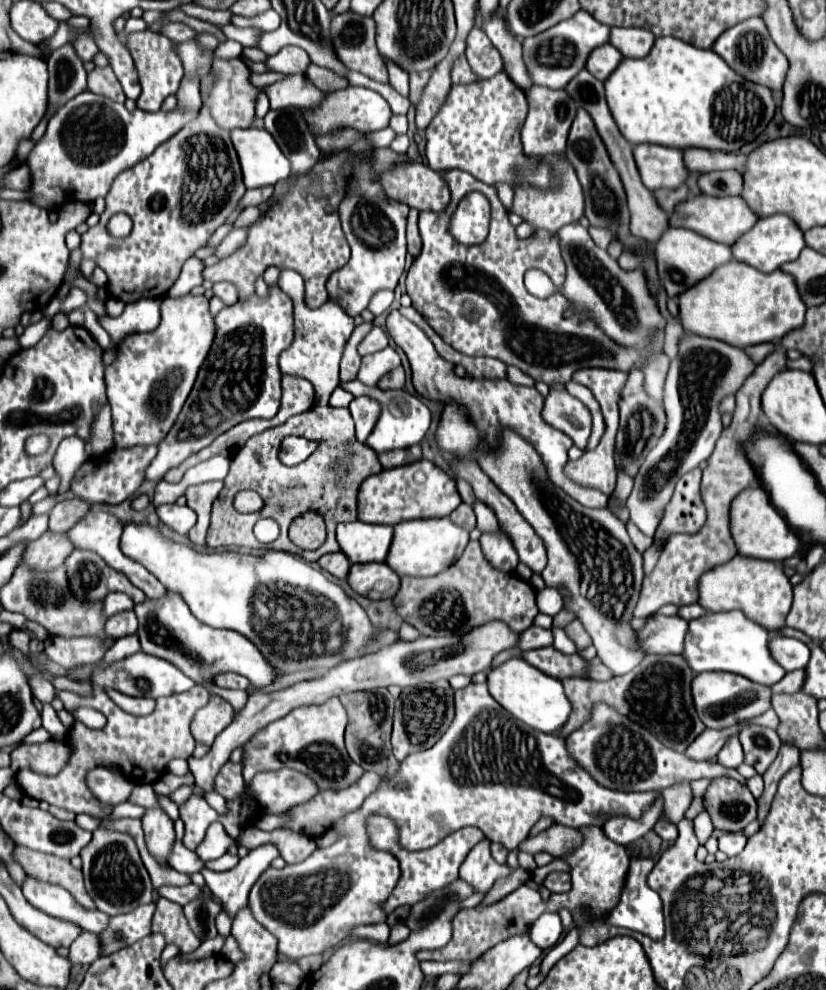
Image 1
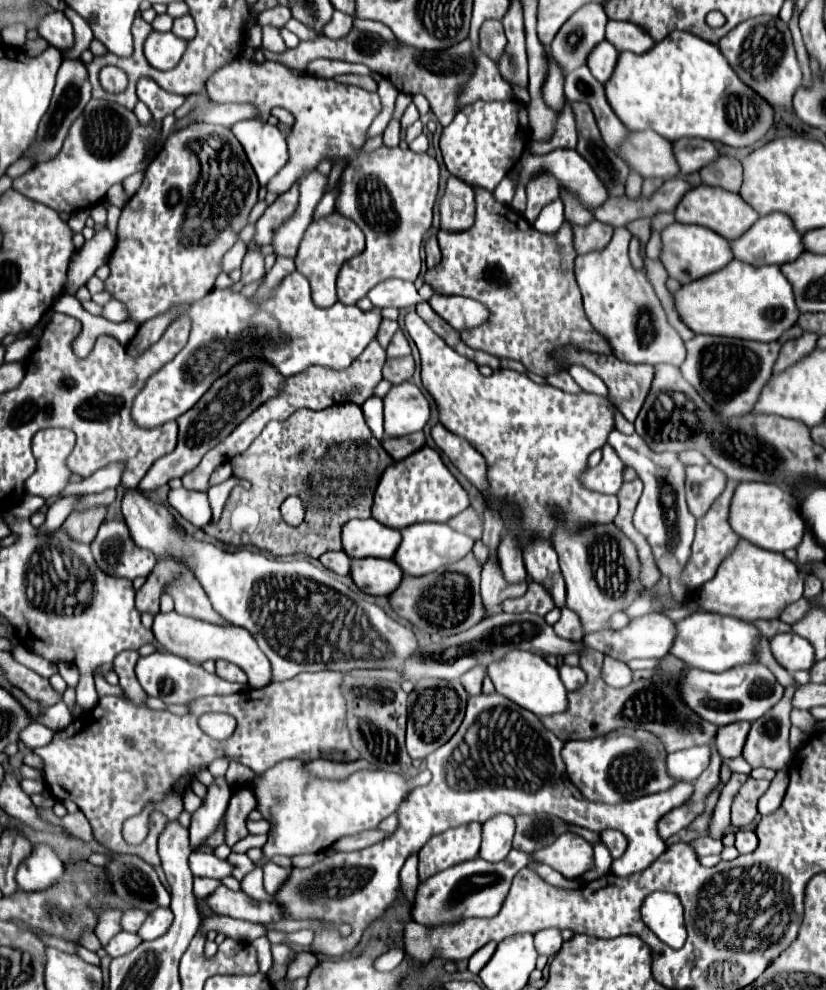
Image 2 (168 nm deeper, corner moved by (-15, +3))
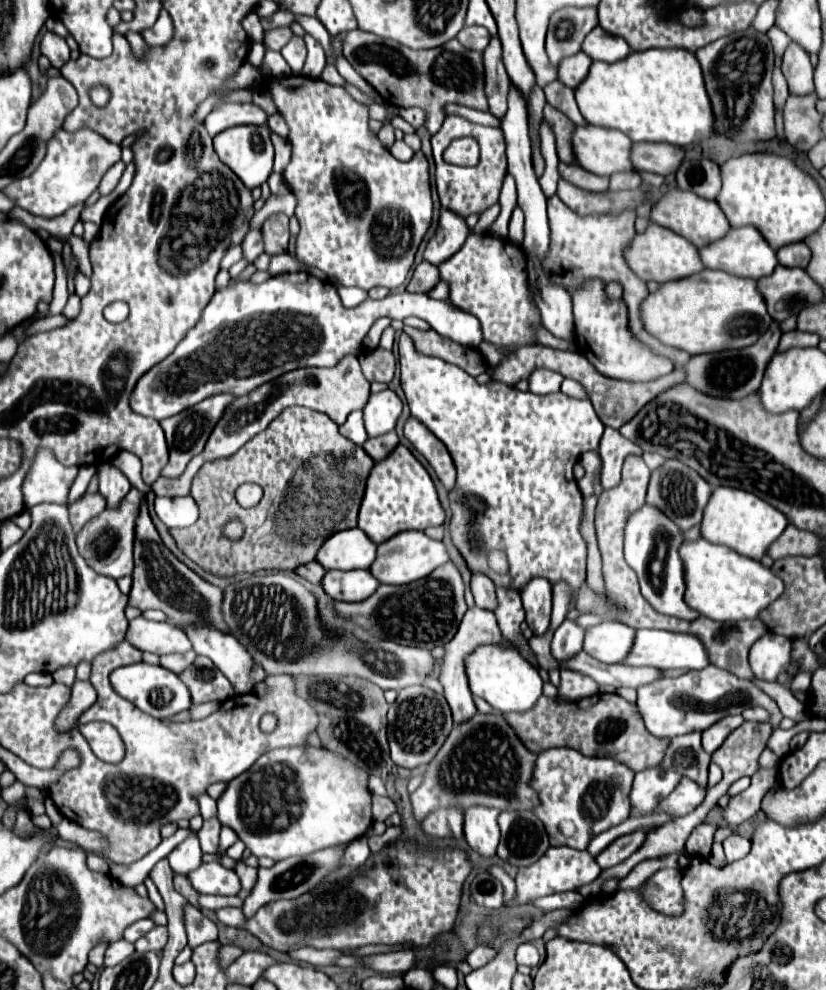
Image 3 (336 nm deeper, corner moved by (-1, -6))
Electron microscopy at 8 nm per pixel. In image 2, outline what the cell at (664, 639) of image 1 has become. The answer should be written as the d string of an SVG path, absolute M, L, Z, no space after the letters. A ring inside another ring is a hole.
M650 613L632 619L632 623L620 631L592 633L590 647L626 663L630 659L662 659L664 655L670 653L674 639L676 639L676 621L672 621L664 613Z

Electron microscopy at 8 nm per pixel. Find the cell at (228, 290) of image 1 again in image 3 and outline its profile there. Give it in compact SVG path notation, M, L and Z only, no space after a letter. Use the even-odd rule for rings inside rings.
M254 228L254 230L250 230L250 232L246 234L246 238L244 238L244 242L242 242L242 248L244 248L244 258L246 258L248 262L256 260L256 258L264 252L260 228Z

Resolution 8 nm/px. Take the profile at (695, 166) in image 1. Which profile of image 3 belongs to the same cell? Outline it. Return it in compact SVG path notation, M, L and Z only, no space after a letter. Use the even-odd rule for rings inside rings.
M634 144L630 152L630 160L634 160L636 170L654 172L654 174L670 174L676 172L684 158L684 150L672 144Z

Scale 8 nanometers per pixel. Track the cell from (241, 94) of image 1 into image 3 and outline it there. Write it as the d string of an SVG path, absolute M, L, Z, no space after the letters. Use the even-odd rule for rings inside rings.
M306 76L272 78L268 86L278 112L290 126L288 140L292 144L292 160L284 170L284 178L296 196L296 218L300 222L296 258L306 266L324 270L328 278L336 278L344 286L358 286L362 290L374 286L388 290L398 288L406 280L416 250L432 224L426 156L420 150L408 162L396 160L370 130L368 106L358 104L342 86Z

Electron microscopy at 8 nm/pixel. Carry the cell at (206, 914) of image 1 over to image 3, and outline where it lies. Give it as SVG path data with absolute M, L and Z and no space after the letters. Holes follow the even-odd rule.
M192 904L186 906L184 912L184 924L186 924L186 934L188 934L188 946L196 948L204 942L216 940L216 924L212 920L208 920L198 908L194 908Z

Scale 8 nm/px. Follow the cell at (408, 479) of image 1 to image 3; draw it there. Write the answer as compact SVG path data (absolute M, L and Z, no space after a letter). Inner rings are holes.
M398 444L392 450L392 456L386 456L384 460L374 464L368 476L358 516L358 528L364 530L372 542L380 544L398 532L426 530L430 526L440 526L442 522L444 510L438 502L438 494L430 474L406 446Z

